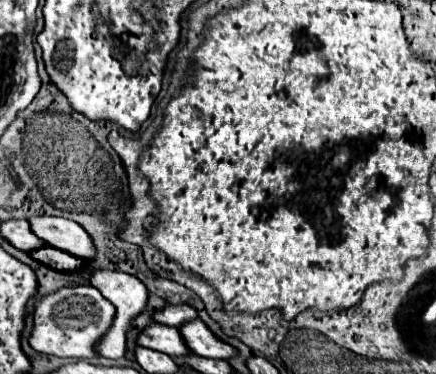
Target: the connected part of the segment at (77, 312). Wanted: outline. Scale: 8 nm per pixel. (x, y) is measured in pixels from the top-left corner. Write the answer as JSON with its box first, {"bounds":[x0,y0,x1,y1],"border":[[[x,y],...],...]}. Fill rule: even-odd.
{"bounds":[29,286,115,358],"border":[[[93,286],[61,288],[55,294],[41,298],[35,304],[35,326],[29,344],[41,352],[59,358],[97,358],[97,344],[109,332],[115,316],[115,306]]]}

